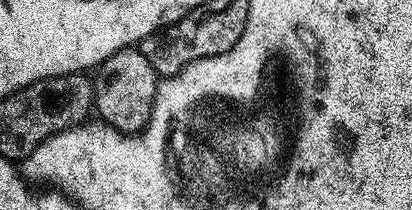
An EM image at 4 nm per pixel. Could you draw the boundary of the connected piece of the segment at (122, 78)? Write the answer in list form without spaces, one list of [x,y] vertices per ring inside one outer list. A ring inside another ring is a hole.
[[[139,48],[121,49],[102,62],[95,72],[94,109],[106,120],[105,124],[119,134],[138,135],[155,116],[154,100],[160,88],[159,83],[155,69]]]

